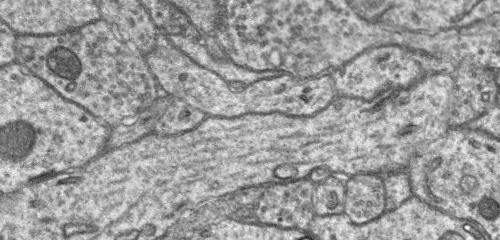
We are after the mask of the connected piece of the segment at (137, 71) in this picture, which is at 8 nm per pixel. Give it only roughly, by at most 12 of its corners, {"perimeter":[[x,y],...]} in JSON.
{"perimeter":[[102,18],[17,35],[16,60],[110,128],[162,93]]}

